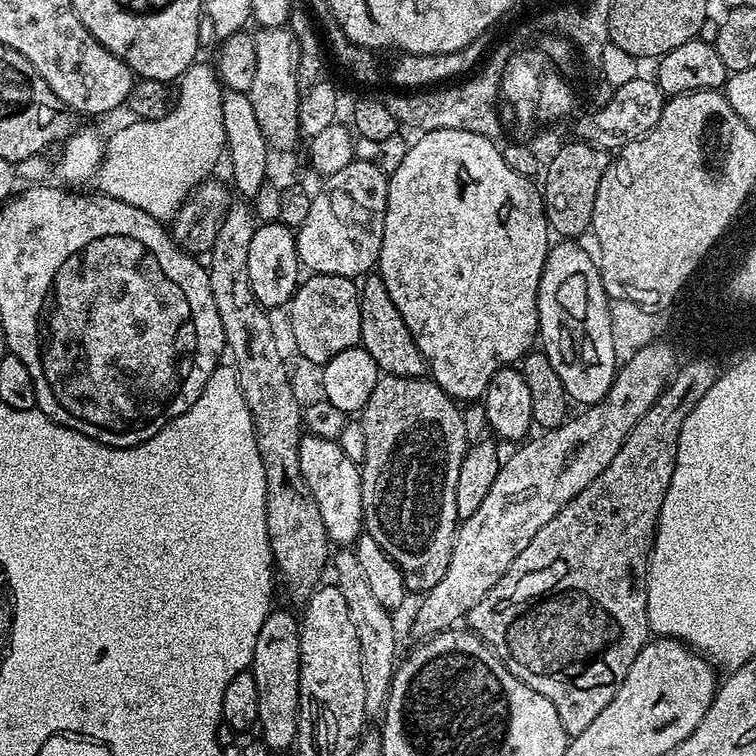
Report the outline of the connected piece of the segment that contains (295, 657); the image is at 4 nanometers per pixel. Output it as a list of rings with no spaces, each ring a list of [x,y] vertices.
[[[269,612],[262,630],[258,630],[258,642],[254,646],[250,671],[254,686],[258,686],[258,729],[262,743],[270,750],[291,749],[298,735],[296,722],[300,719],[300,625],[297,617],[288,612]]]

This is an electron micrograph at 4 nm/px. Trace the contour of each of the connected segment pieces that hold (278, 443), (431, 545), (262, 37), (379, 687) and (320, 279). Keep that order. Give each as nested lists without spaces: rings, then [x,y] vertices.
[[[229,203],[220,219],[212,251],[206,256],[210,294],[214,294],[214,306],[218,306],[226,352],[229,357],[232,355],[230,363],[236,370],[242,398],[246,398],[246,406],[254,422],[262,470],[266,470],[266,522],[272,559],[275,567],[284,571],[284,576],[292,587],[293,598],[304,602],[317,587],[316,579],[319,578],[324,563],[329,563],[330,541],[324,533],[324,523],[318,514],[316,499],[312,497],[306,480],[302,478],[302,404],[296,401],[292,386],[284,374],[280,352],[272,337],[272,324],[268,321],[269,313],[260,307],[252,293],[248,254],[250,238],[256,232],[258,224],[254,219],[253,209],[247,203],[239,203]]]
[[[381,375],[380,381],[374,386],[374,394],[370,394],[370,402],[366,402],[362,415],[358,420],[362,434],[364,435],[364,458],[359,461],[360,485],[362,486],[362,510],[364,511],[363,531],[389,556],[396,564],[397,570],[404,575],[404,586],[409,593],[420,592],[427,594],[446,574],[446,566],[450,562],[452,545],[456,542],[456,530],[458,517],[456,515],[456,503],[454,494],[458,484],[458,470],[460,463],[464,460],[466,441],[464,438],[463,418],[461,409],[455,403],[450,402],[445,396],[440,385],[431,378],[413,378],[410,376]]]
[[[287,27],[260,28],[257,33],[254,36],[254,82],[247,95],[253,106],[254,118],[257,119],[267,144],[271,175],[277,181],[283,182],[287,176],[292,176],[296,172],[296,143],[302,140],[299,126],[302,89],[296,84],[296,39]]]
[[[337,549],[333,553],[332,564],[336,566],[335,585],[346,600],[346,608],[350,612],[350,622],[353,623],[355,633],[358,634],[359,664],[362,666],[362,676],[364,684],[367,686],[365,715],[370,718],[374,715],[377,717],[387,705],[387,694],[396,668],[396,657],[394,658],[396,634],[390,618],[391,613],[381,606],[374,597],[373,591],[370,590],[355,549]]]
[[[312,276],[297,287],[296,293],[286,305],[288,328],[296,348],[312,364],[323,366],[342,350],[350,350],[360,344],[362,314],[360,313],[361,289],[355,279],[347,276]]]

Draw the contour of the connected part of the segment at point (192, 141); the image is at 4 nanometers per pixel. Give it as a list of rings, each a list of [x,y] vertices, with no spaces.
[[[193,62],[178,81],[178,95],[172,112],[161,120],[136,120],[125,128],[120,128],[112,137],[107,137],[104,158],[98,169],[99,191],[106,196],[138,206],[161,222],[168,222],[181,211],[182,205],[189,199],[190,193],[205,179],[212,163],[226,148],[223,118],[220,110],[221,97],[217,77],[211,67],[201,62]]]

